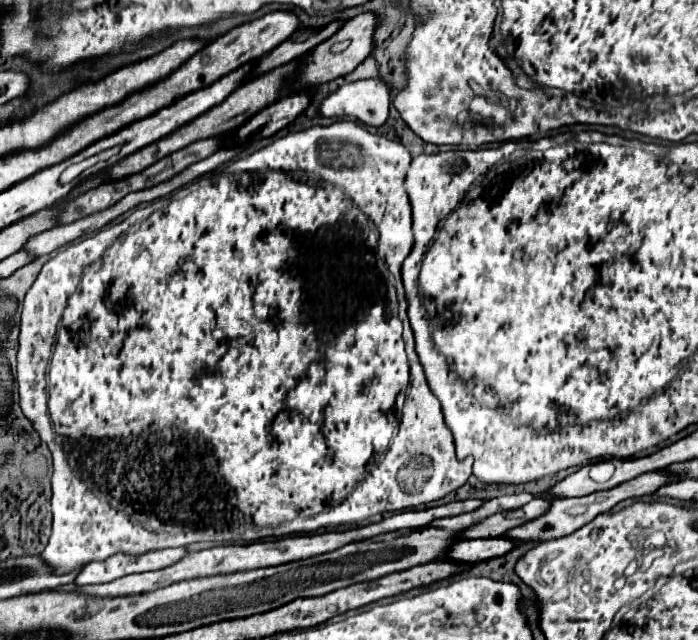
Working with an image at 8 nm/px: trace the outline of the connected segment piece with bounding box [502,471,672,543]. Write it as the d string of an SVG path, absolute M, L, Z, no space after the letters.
M652 471L652 473L644 473L632 481L624 481L608 491L596 491L596 495L584 495L584 497L576 497L576 499L556 499L550 503L550 509L540 515L538 519L532 519L528 523L522 523L514 529L510 529L508 533L504 533L502 537L506 539L512 539L512 541L552 541L552 539L560 539L560 537L566 537L570 533L574 533L576 529L580 529L582 525L590 523L594 517L598 517L600 513L606 513L610 511L614 505L618 505L620 501L624 499L630 499L630 497L642 497L642 495L650 495L654 493L658 487L670 483L672 479L668 479L668 475L660 475L660 471Z

